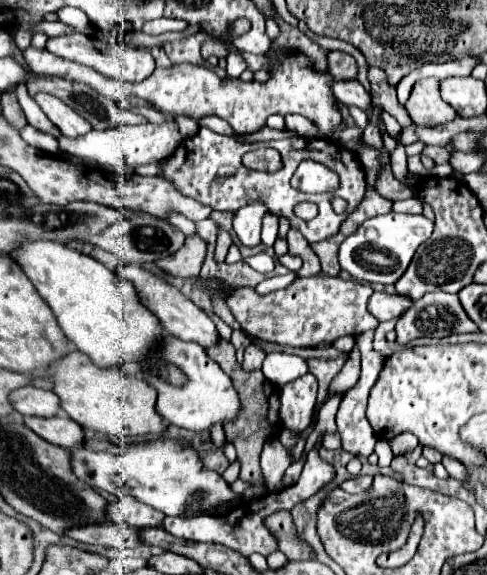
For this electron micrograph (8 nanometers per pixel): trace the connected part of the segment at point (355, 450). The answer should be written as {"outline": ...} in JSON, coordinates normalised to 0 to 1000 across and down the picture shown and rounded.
{"outline":[[[756,650],[710,678],[690,720],[690,737],[702,758],[702,779],[731,793],[760,793],[772,776],[772,755],[752,730],[756,703]]]}

